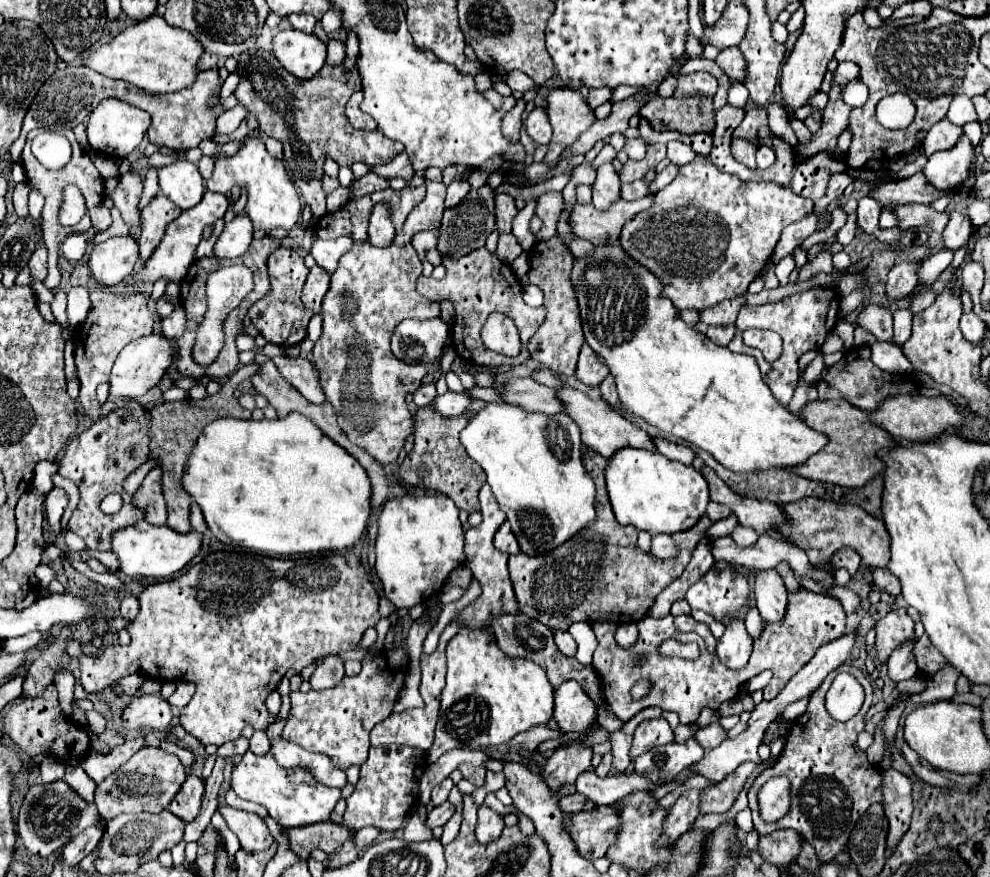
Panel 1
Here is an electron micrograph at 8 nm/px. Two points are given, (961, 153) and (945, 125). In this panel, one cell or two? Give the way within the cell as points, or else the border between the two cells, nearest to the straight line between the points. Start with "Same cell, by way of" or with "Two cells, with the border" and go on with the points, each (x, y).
Two cells, with the border (928, 157), (939, 151), (951, 150), (960, 141), (960, 138), (963, 137), (963, 135), (965, 135)

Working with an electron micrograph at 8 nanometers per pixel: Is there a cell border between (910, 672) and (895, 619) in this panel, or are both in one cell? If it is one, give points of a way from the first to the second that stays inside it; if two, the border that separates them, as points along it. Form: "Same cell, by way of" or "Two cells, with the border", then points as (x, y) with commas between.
Two cells, with the border (885, 663), (888, 661), (889, 655), (902, 642), (907, 642), (913, 636), (915, 624)

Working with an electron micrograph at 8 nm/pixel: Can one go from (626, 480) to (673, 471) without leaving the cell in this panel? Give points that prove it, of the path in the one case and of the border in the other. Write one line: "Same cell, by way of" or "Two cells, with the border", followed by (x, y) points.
Same cell, by way of (654, 484)

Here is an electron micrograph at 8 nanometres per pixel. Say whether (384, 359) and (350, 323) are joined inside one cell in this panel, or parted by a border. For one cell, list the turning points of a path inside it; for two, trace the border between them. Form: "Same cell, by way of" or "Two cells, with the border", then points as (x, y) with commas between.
Same cell, by way of (380, 362), (369, 337)

